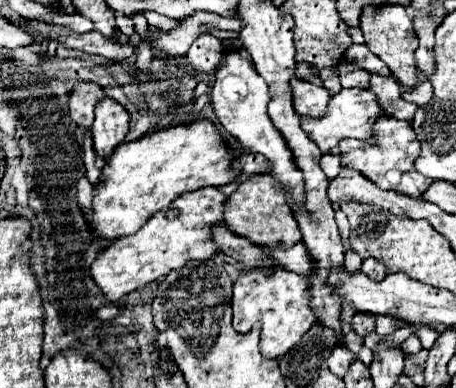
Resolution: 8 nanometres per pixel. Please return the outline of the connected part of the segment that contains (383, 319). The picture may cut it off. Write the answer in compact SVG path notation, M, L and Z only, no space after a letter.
M365 313L370 315L375 319L376 327L375 331L379 335L389 335L393 334L398 329L398 323L394 321L391 316Z

